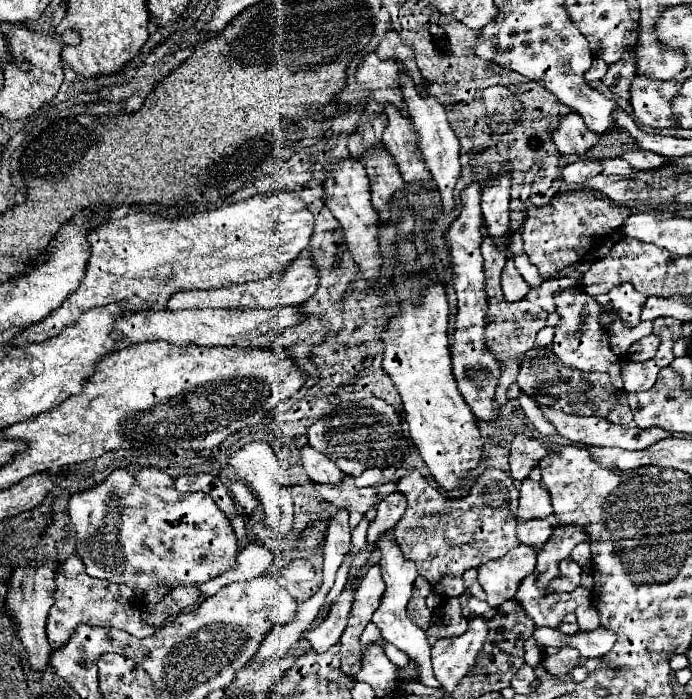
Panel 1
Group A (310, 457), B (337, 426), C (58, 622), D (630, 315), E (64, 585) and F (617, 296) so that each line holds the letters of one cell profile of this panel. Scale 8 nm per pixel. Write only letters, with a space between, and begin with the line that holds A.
A
B
C E
D F

